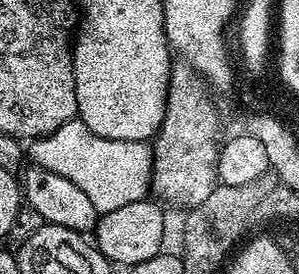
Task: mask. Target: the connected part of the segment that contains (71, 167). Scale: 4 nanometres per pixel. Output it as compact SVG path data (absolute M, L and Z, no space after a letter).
M78 118L65 122L65 126L57 126L53 134L30 141L25 152L34 167L59 174L78 186L101 214L129 206L129 202L148 199L151 192L152 145L145 140L125 142L101 138Z

